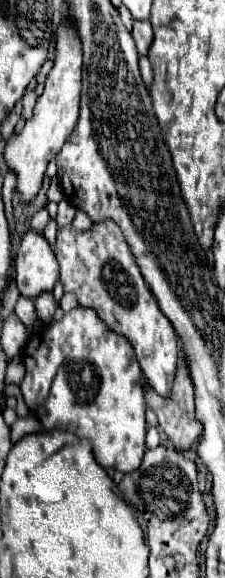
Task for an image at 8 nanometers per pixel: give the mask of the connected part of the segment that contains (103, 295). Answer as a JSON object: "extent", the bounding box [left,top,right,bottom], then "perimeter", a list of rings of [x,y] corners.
{"extent":[54,221,178,397],"perimeter":[[[114,221],[94,223],[82,233],[72,231],[72,227],[64,227],[58,231],[54,253],[60,265],[60,281],[64,283],[64,291],[74,293],[80,305],[96,309],[100,319],[112,331],[124,335],[132,343],[136,359],[150,385],[156,393],[166,397],[176,371],[178,337],[172,323],[160,311],[150,287],[142,279],[140,267],[122,235],[122,229]]]}

